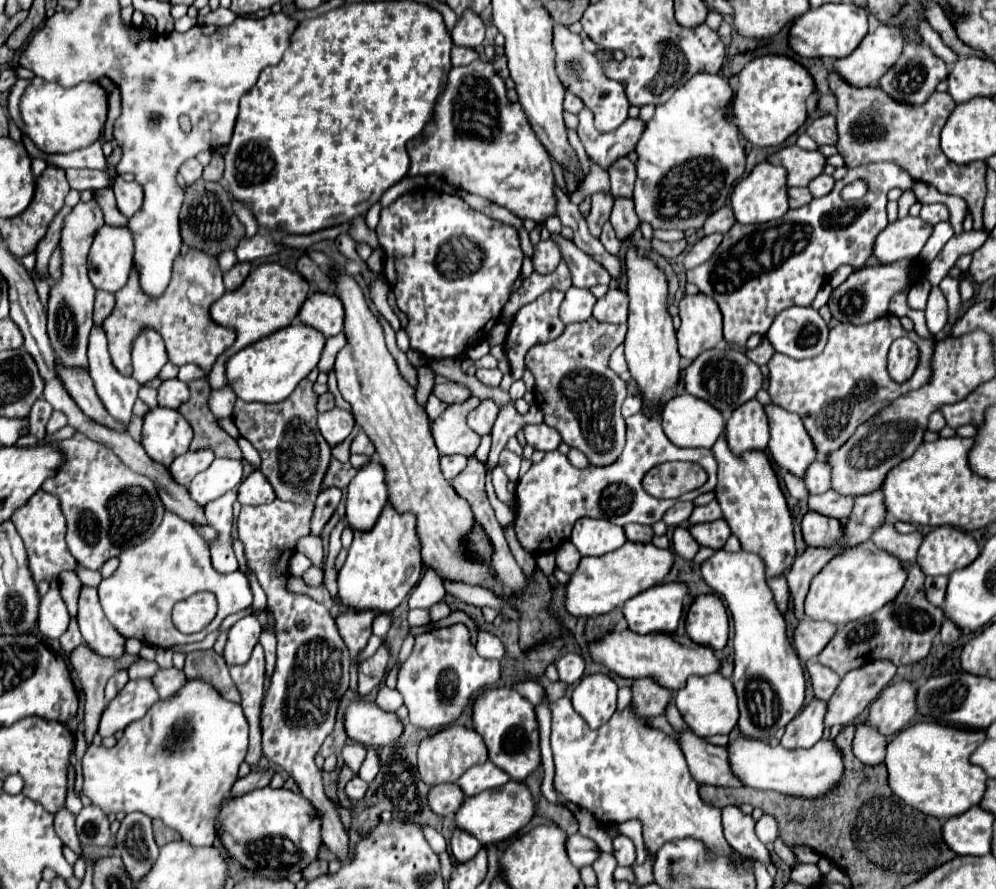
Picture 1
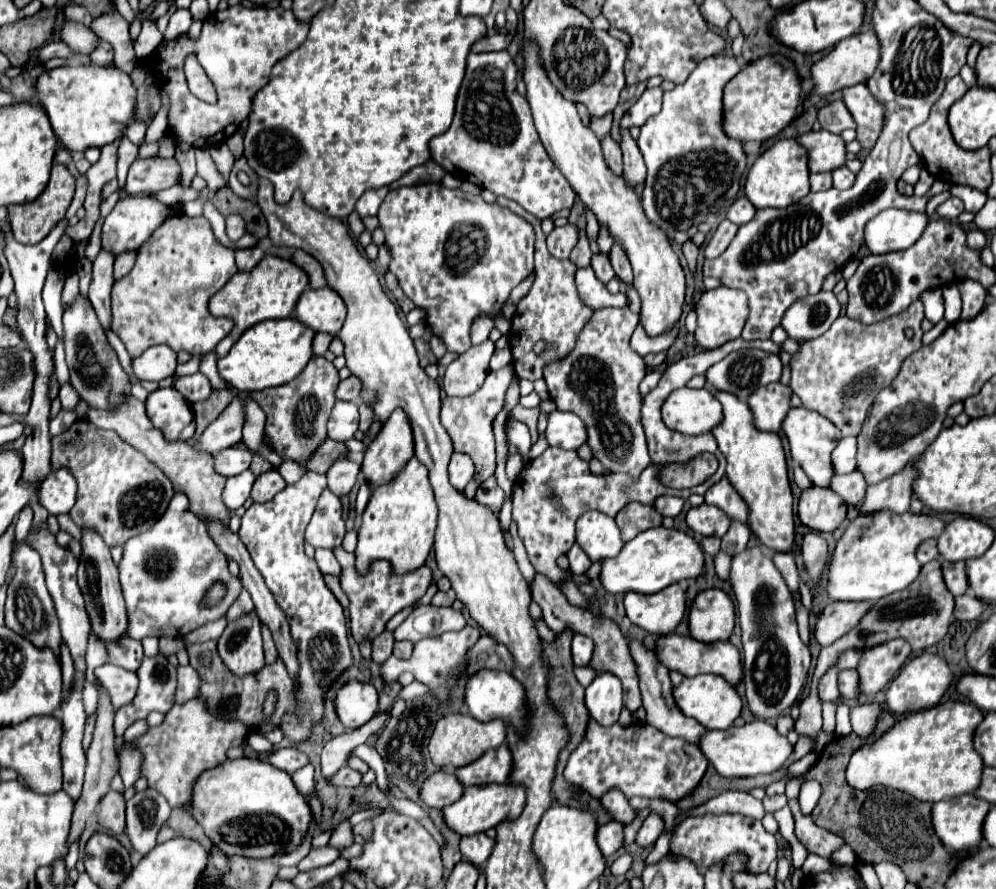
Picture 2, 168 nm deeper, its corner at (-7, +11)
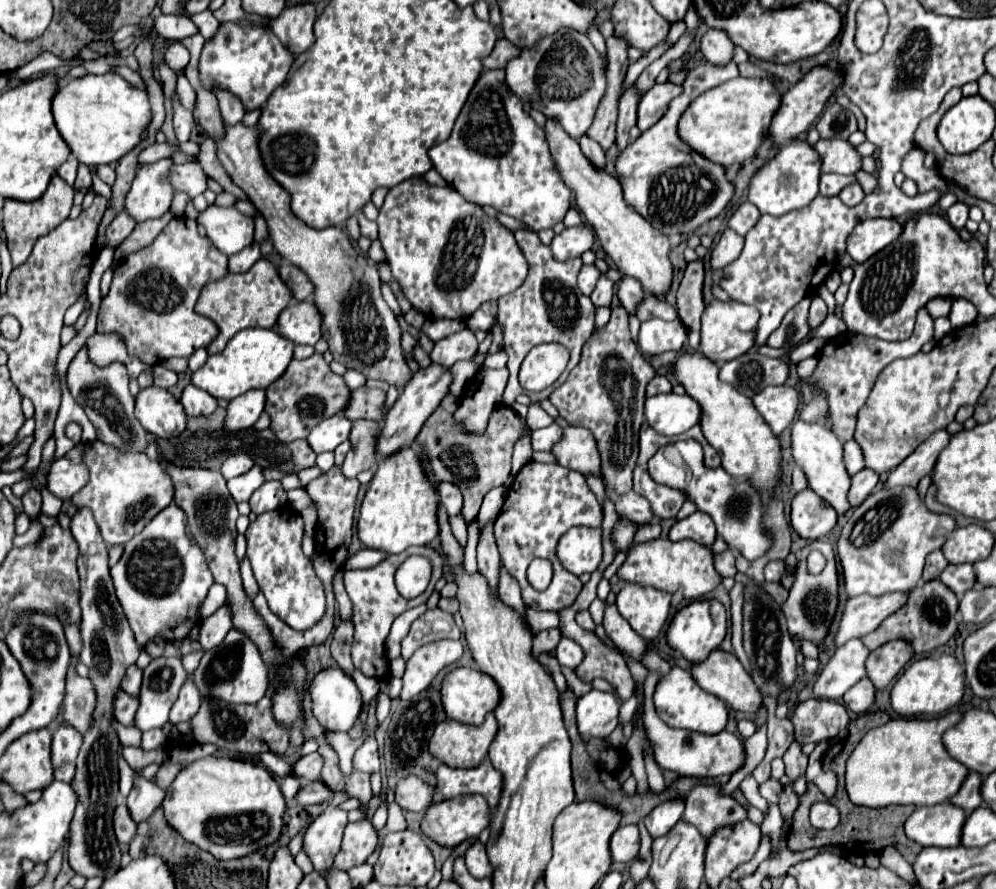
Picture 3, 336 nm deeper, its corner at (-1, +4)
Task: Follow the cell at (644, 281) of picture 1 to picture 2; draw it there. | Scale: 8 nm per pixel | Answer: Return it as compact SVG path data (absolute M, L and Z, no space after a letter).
M524 41L524 83L528 89L528 103L534 115L534 125L540 135L540 141L546 147L548 157L560 169L560 173L568 179L580 201L596 215L598 225L606 227L610 237L626 251L628 261L634 269L634 289L640 293L642 299L642 313L640 321L650 335L660 335L668 331L676 321L680 321L682 305L684 305L684 271L678 261L678 255L672 251L668 235L648 221L642 201L636 195L636 189L630 187L624 175L616 175L604 161L600 141L596 139L594 131L584 127L576 105L564 101L548 77L544 77L544 69L540 69L536 61L536 45Z

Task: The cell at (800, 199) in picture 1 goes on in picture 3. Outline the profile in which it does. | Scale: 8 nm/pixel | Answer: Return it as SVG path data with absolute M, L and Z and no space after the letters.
M822 174L820 176L820 194L822 196L836 196L846 184L854 182L854 176L840 176L840 174Z

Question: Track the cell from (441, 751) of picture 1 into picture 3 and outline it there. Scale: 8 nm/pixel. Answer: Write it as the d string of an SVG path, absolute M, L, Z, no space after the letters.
M486 716L482 726L466 726L456 720L444 720L436 726L430 738L428 752L452 768L474 768L478 766L498 732L496 718Z

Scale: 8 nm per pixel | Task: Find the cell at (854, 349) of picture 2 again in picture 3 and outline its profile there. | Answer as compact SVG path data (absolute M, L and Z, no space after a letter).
M926 308L918 310L914 334L902 342L886 342L858 334L840 334L830 342L830 346L822 348L814 374L808 378L800 378L802 402L810 404L818 394L822 394L828 404L828 428L842 442L848 442L854 438L856 414L866 404L866 398L872 392L878 374L896 358L914 356L926 342L930 342L930 338L932 338L932 316L928 314Z

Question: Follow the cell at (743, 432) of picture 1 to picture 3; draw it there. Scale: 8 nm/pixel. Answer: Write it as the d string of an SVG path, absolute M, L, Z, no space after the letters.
M784 384L768 386L752 398L752 404L764 422L772 428L774 436L780 436L796 416L796 410L800 406L800 392Z

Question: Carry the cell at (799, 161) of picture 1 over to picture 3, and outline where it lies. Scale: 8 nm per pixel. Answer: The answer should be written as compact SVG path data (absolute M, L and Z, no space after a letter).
M820 138L812 148L822 156L822 172L854 174L856 170L860 170L860 156L846 140Z

